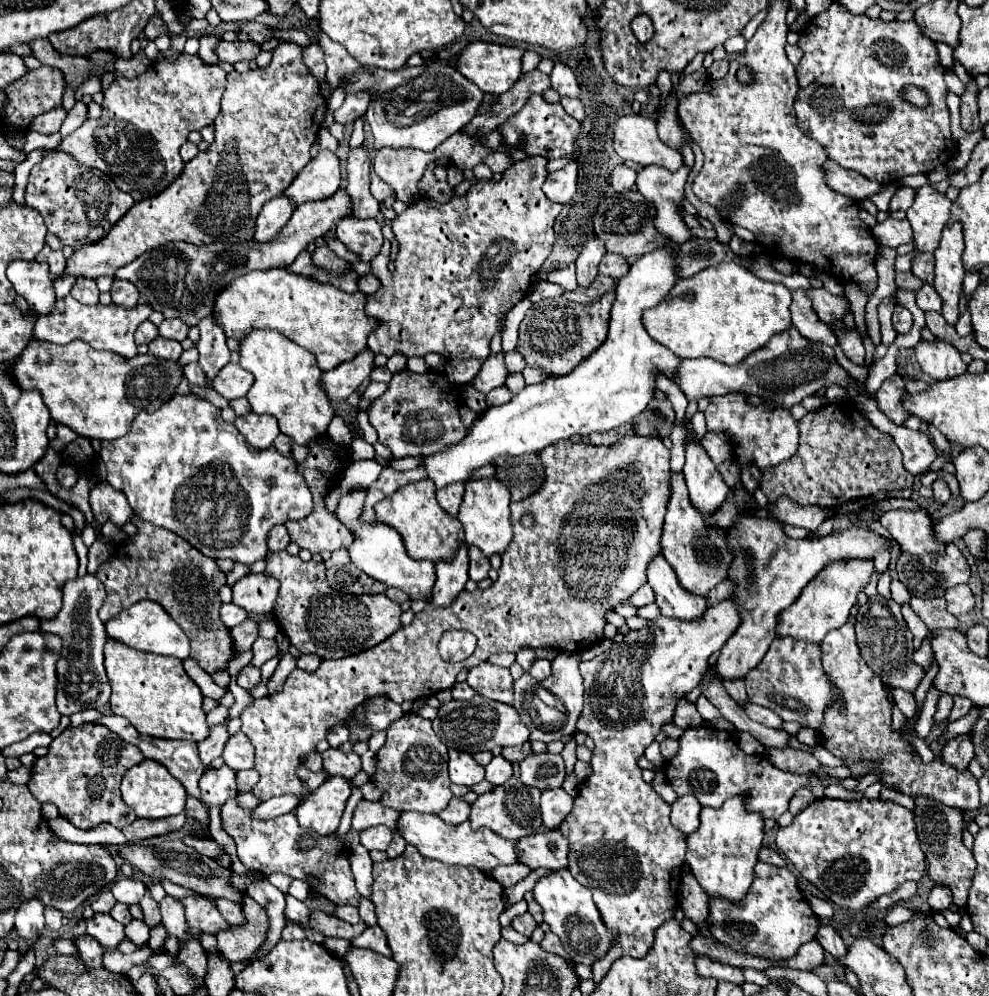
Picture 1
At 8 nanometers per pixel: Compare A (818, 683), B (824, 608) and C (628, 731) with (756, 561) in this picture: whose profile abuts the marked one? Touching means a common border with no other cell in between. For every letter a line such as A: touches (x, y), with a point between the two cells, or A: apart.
A: touches (761, 660)
B: touches (810, 581)
C: touches (740, 622)

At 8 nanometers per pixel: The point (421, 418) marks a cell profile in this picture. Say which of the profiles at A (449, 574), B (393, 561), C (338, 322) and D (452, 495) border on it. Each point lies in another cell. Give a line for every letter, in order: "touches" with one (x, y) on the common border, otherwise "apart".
A: apart
B: apart
C: apart
D: apart

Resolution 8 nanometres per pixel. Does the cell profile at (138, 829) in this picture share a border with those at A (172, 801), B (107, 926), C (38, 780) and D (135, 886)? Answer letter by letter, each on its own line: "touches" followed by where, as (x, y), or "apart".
A: touches (160, 818)
B: apart
C: touches (129, 824)
D: apart

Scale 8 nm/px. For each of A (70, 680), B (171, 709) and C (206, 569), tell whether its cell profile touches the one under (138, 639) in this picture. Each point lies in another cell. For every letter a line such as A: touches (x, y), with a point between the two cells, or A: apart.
A: touches (105, 632)
B: touches (143, 650)
C: touches (166, 612)

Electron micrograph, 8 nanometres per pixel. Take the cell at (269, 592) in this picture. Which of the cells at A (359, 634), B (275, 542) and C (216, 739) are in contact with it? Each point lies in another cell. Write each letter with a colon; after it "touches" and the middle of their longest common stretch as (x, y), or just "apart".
A: touches (277, 588)
B: apart
C: apart

